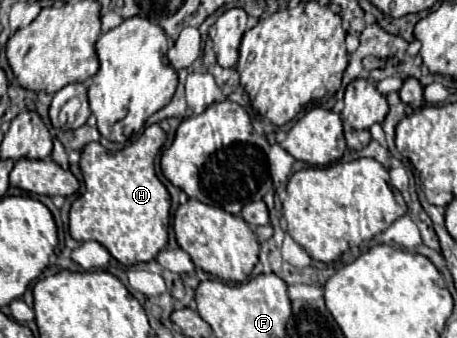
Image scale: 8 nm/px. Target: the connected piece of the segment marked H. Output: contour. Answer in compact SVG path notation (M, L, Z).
M158 123L148 125L144 133L120 151L108 151L100 143L88 143L82 149L80 171L86 191L70 209L70 235L76 241L98 241L122 265L146 263L168 243L170 193L156 177L154 159L166 141Z

